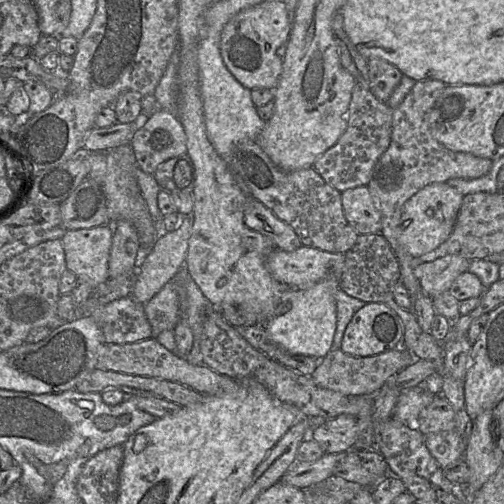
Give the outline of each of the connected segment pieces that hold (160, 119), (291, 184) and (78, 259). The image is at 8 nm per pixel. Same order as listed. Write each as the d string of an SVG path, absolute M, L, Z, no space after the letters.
M162 108L143 118L130 145L138 166L152 175L159 164L187 152L179 119Z
M255 140L238 141L231 151L231 172L240 175L251 195L292 227L304 246L330 253L345 254L358 233L347 222L341 192L327 184L313 168L284 171L276 166Z
M113 224L67 230L61 238L68 270L88 280L93 288L109 278L108 261Z

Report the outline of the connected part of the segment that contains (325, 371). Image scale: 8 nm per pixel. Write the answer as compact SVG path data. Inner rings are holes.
M402 346L368 357L355 357L342 352L340 349L332 349L325 357L319 360L319 364L311 378L319 387L339 392L346 396L370 394L379 390L387 379L395 376L415 359Z

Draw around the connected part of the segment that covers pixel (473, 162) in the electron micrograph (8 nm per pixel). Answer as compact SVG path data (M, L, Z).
M422 80L416 81L411 91L406 95L402 103L392 110L392 132L391 141L387 150L381 155L377 161L372 177L367 184L367 188L381 214L381 232L388 243L391 244L393 252L397 258L400 279L403 282L412 303L412 311L415 300L422 293L422 287L418 278L414 274L414 269L421 262L420 259L412 257L397 241L395 237L395 228L399 224L402 213L402 208L405 202L411 198L415 193L432 183L445 183L449 179L476 179L486 175L491 167L493 161L490 159L474 156L470 153L456 152L446 148L439 143L431 134L428 125L428 112L433 107L437 97L446 87L446 84L439 80Z

